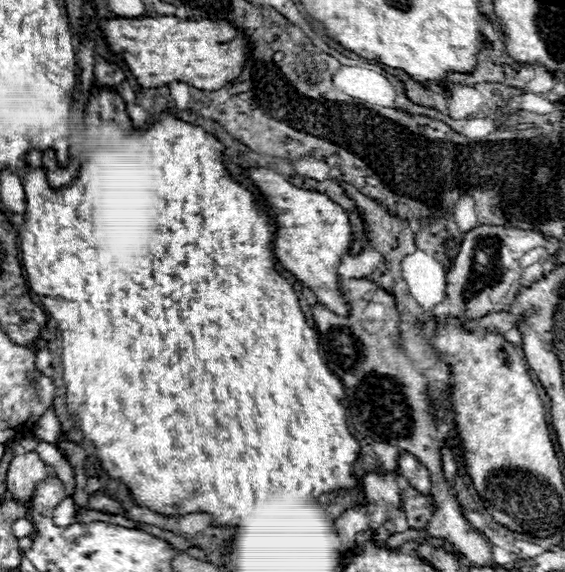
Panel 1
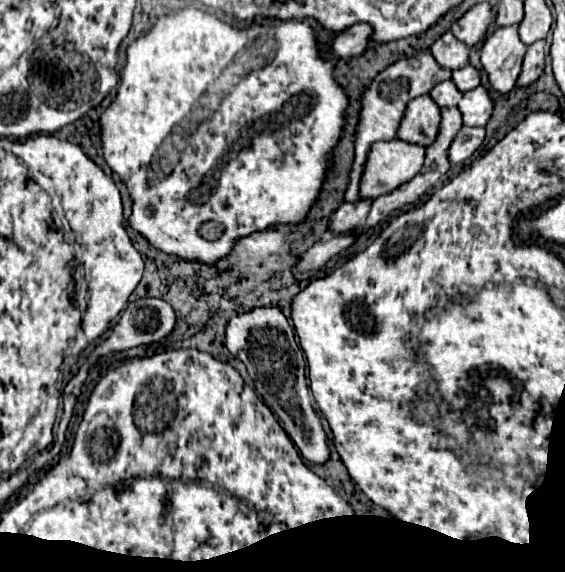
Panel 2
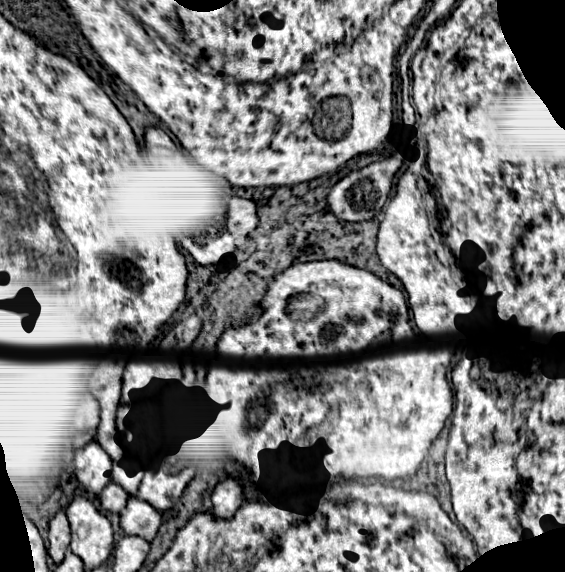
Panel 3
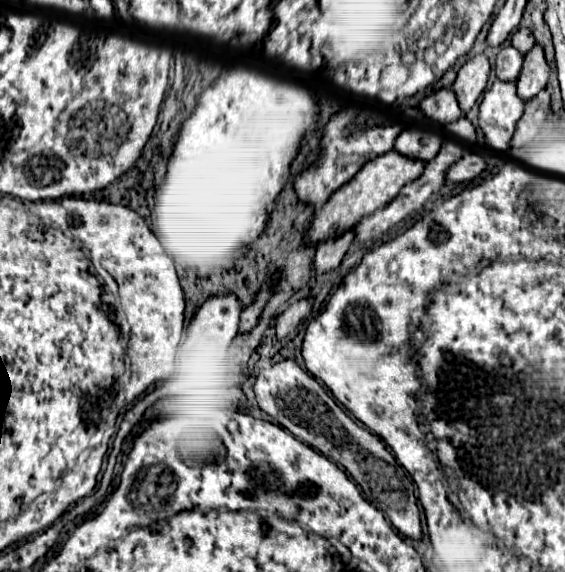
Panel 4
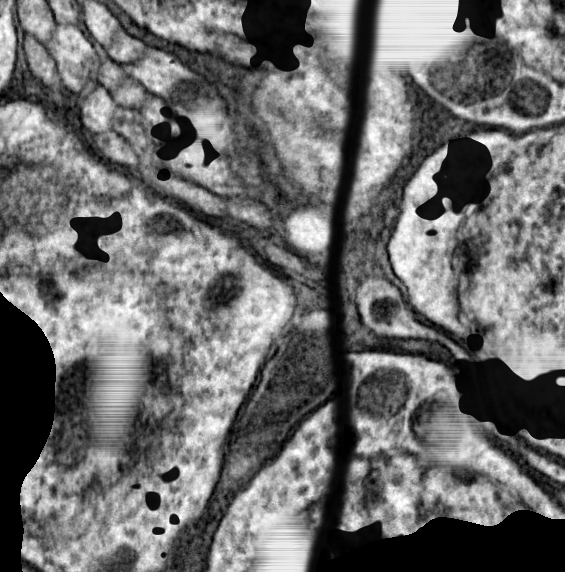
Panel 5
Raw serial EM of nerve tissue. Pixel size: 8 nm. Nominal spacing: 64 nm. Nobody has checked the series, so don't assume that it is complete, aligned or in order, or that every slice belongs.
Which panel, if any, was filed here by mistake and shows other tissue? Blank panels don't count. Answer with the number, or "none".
1

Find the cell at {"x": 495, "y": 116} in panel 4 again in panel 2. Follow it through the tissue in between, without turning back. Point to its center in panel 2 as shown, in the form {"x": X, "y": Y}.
{"x": 503, "y": 52}

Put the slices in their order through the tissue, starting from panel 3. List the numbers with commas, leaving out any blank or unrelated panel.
3, 2, 5, 4

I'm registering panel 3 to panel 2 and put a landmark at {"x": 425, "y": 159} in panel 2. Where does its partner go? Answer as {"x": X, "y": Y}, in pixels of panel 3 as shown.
{"x": 125, "y": 380}

